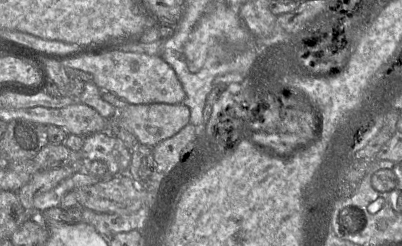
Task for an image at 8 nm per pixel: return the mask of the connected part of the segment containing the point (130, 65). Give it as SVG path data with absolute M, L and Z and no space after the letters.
M109 47L81 54L70 60L62 58L61 63L64 67L91 74L93 82L100 90L108 90L128 104L181 104L185 99L185 91L174 69L160 55L126 52Z

